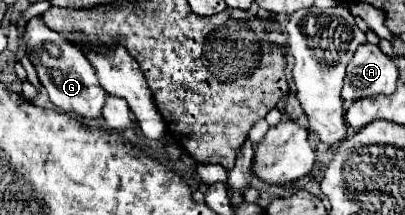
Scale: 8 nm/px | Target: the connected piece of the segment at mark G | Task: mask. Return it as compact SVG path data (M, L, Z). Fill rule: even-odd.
M41 18L29 20L23 32L23 40L27 46L27 58L35 66L37 78L41 86L47 90L49 100L57 108L65 112L73 112L81 118L99 118L107 92L99 86L99 80L95 78L95 70L87 62L83 52L75 44L67 42L61 34L47 28L47 24Z

